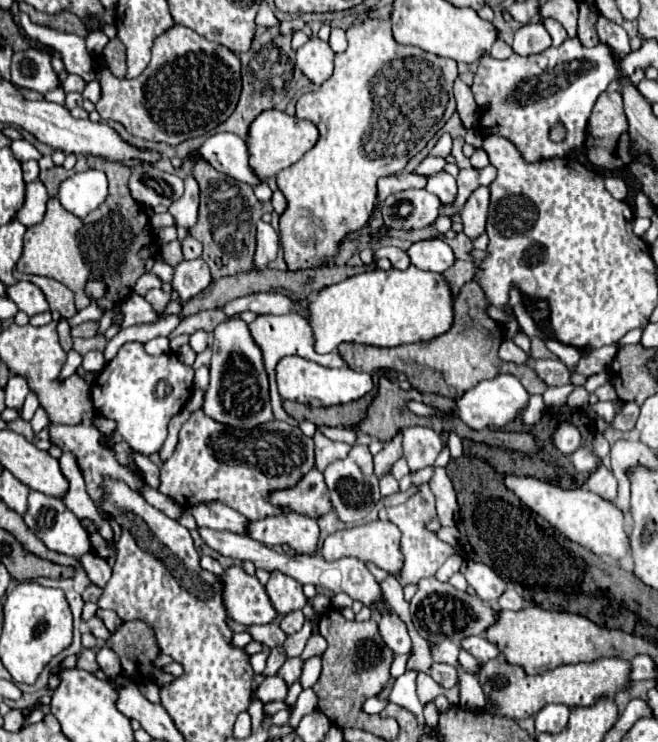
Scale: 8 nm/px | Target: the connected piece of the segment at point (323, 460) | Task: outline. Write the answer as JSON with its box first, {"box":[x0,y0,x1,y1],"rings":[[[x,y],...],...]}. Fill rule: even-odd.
{"box":[314,433,350,471],"rings":[[[322,433],[314,435],[314,445],[316,445],[316,469],[318,471],[324,471],[330,463],[334,463],[338,459],[344,459],[350,451],[350,445],[330,441]]]}

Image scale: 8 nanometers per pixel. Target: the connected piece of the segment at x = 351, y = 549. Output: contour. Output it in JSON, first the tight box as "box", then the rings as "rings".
{"box":[320,519,404,573],"rings":[[[380,519],[328,535],[324,539],[322,549],[320,549],[320,555],[326,561],[336,561],[336,559],[342,559],[342,557],[356,557],[364,563],[366,561],[374,563],[376,567],[380,567],[388,573],[398,573],[402,569],[402,561],[404,561],[404,557],[400,553],[400,531],[398,531],[398,527],[390,521],[380,521]]]}

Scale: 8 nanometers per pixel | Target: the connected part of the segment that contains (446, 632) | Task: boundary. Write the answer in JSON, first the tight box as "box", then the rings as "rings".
{"box":[412,577,496,643],"rings":[[[424,577],[418,581],[418,591],[412,597],[412,623],[414,621],[428,621],[428,629],[418,629],[420,637],[428,641],[444,641],[450,639],[460,643],[464,637],[482,635],[488,625],[496,621],[496,611],[486,607],[478,597],[472,597],[464,591],[454,589],[450,583],[440,583],[436,577]]]}

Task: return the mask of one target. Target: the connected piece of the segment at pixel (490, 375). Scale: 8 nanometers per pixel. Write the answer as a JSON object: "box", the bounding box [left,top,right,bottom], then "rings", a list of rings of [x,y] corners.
{"box":[338,279,546,399],"rings":[[[472,279],[468,281],[462,291],[458,293],[456,305],[460,305],[460,313],[454,315],[454,325],[448,333],[426,341],[426,343],[410,343],[410,345],[398,345],[394,349],[382,349],[372,345],[354,345],[354,343],[342,343],[338,345],[338,353],[344,357],[344,361],[354,371],[366,371],[372,373],[376,369],[394,369],[408,377],[414,389],[418,391],[432,391],[440,393],[444,397],[458,399],[464,391],[478,385],[478,381],[494,379],[502,373],[510,373],[526,385],[528,393],[542,395],[546,391],[546,385],[538,379],[536,371],[530,365],[514,365],[504,363],[498,357],[498,347],[504,341],[506,333],[504,327],[494,321],[486,309],[490,307],[490,301],[486,301],[486,293],[482,293],[482,287]]]}

